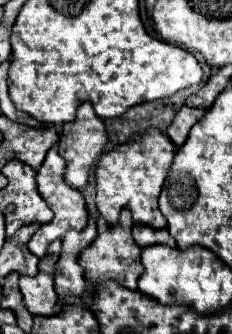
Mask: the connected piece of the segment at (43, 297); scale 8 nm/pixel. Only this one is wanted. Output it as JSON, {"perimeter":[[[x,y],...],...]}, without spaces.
{"perimeter":[[[53,240],[47,248],[47,254],[39,260],[39,274],[35,278],[21,276],[19,280],[25,308],[35,316],[51,316],[59,302],[55,292],[55,264],[59,260],[59,252],[61,240]]]}

